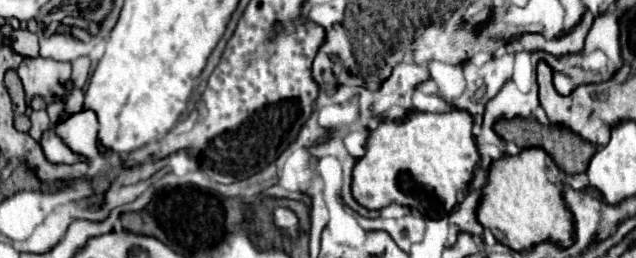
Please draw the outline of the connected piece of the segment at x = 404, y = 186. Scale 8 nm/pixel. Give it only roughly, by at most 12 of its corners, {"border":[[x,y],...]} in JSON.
{"border":[[464,110],[370,130],[352,170],[368,210],[448,216],[478,148]]}

